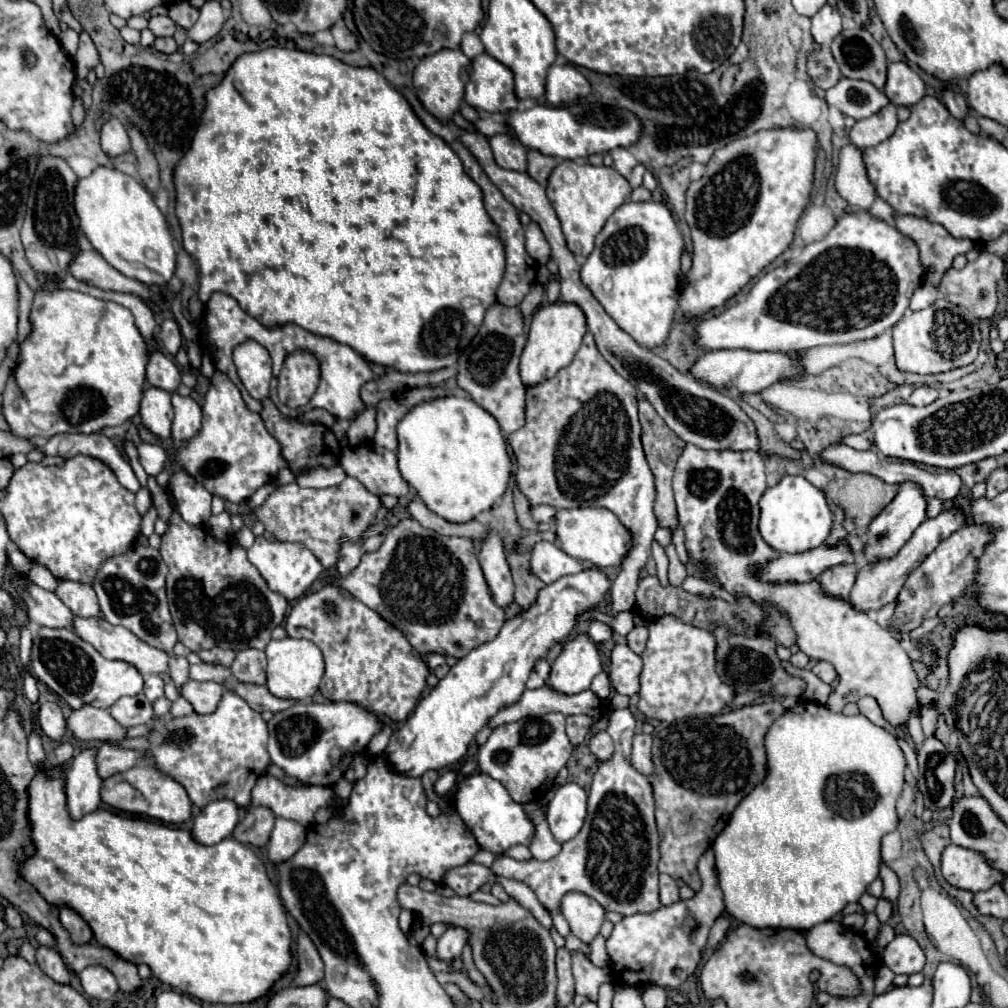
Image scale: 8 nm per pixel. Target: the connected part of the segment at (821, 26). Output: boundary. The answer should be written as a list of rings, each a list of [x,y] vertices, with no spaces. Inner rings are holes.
[[[827,4],[811,18],[811,24],[811,34],[815,42],[819,46],[829,46],[831,40],[841,32],[841,14]]]

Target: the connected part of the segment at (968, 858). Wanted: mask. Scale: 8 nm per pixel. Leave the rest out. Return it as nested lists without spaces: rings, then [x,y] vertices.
[[[949,844],[941,854],[941,874],[951,886],[969,892],[987,890],[1005,880],[1005,874],[993,870],[981,854],[955,844]]]

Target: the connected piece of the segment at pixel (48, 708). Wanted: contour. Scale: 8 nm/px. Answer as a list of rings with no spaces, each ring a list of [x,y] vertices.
[[[45,702],[39,708],[37,716],[37,728],[43,736],[47,736],[53,742],[59,742],[65,736],[65,716],[61,708],[55,702]]]

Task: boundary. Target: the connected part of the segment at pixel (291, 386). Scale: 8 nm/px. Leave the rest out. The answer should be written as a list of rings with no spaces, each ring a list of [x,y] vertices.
[[[295,350],[281,368],[279,396],[281,402],[291,406],[305,406],[319,386],[319,362],[313,354]]]

